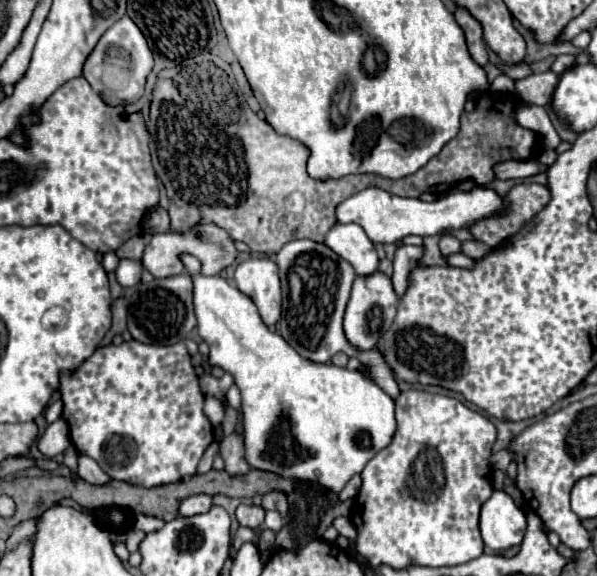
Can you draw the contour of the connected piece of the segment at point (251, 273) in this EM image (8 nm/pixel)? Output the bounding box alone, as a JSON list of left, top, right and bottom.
[235,257,281,327]

